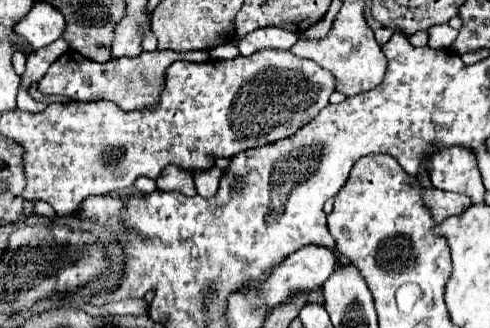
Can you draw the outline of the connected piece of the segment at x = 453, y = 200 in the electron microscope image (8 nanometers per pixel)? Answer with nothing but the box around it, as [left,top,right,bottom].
[422,188,472,222]

